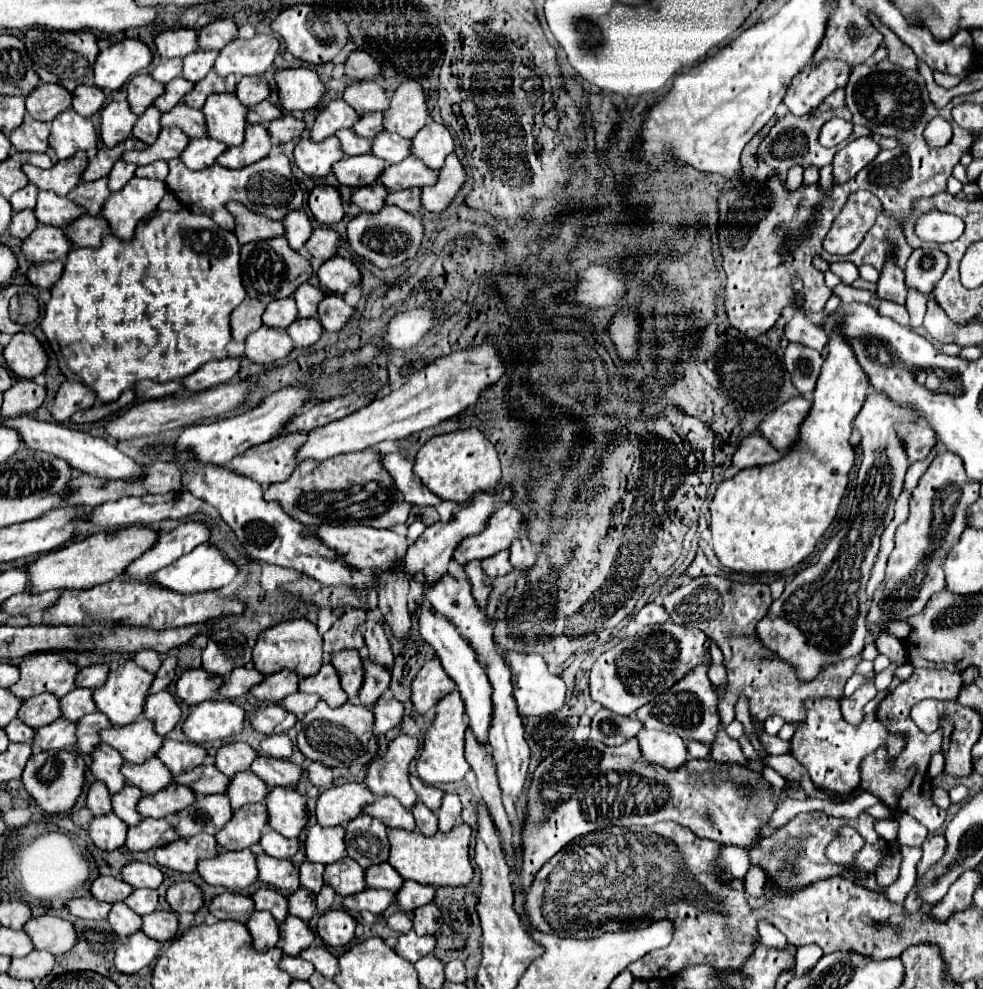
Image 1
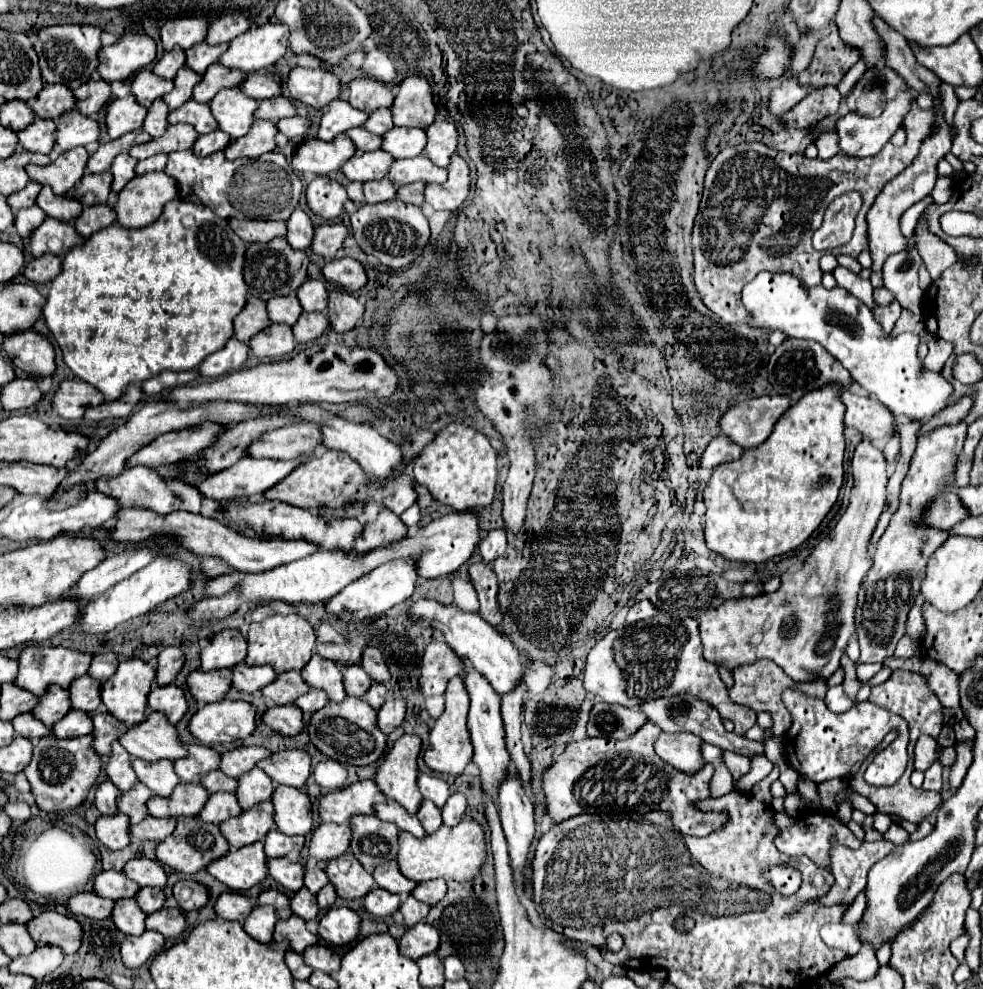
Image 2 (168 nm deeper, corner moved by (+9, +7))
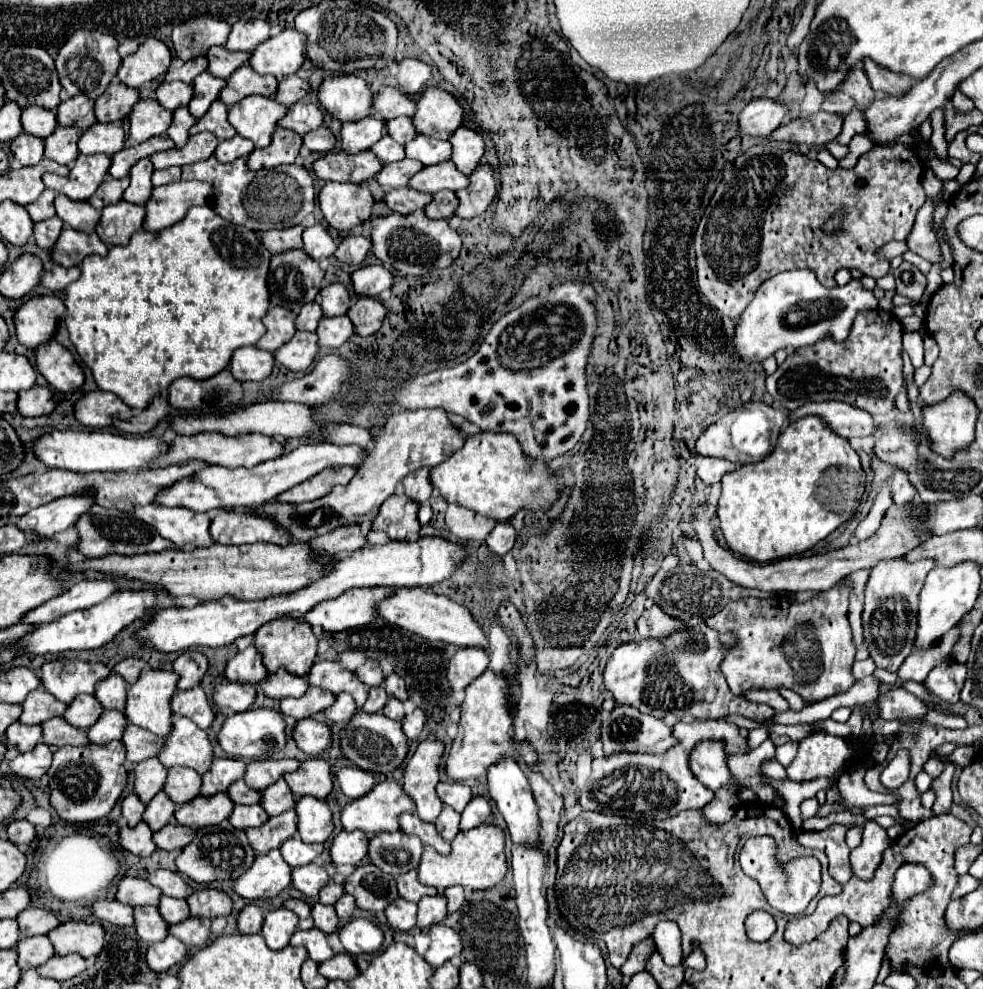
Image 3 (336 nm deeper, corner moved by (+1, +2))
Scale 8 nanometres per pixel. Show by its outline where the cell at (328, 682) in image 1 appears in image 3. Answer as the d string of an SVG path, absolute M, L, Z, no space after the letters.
M316 661L308 679L310 679L310 685L326 689L334 695L350 693L360 707L368 699L366 685L350 669L342 667L338 661Z

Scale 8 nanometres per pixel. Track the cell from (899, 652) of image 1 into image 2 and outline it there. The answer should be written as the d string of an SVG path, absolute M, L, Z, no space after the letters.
M888 656L884 660L884 666L888 666L890 670L898 670L898 668L912 670L926 676L930 690L934 690L934 694L940 698L940 702L946 708L960 708L958 674L954 670L948 670L944 664L938 664L938 662L932 662L930 658L920 658L920 656L912 656L912 658Z

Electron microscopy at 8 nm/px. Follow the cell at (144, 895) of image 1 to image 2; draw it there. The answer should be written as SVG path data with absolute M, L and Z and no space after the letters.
M144 886L144 888L138 890L134 900L138 902L140 910L144 910L146 914L152 914L152 912L156 912L156 910L160 910L164 906L164 894L162 894L160 888Z

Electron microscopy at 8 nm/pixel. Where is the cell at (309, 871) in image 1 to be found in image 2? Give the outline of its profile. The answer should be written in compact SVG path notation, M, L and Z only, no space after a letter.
M304 868L304 886L312 892L312 894L316 894L322 886L326 886L328 884L328 878L326 878L326 872L324 870L320 870L320 868L314 868L314 870L308 870L308 868Z

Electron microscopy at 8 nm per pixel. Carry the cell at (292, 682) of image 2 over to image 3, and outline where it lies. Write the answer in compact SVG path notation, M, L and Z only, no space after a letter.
M310 687L308 695L302 695L298 699L296 697L282 699L280 709L282 709L284 715L290 715L294 719L306 719L306 717L316 717L324 709L332 707L334 701L336 701L336 695L332 695L330 691Z

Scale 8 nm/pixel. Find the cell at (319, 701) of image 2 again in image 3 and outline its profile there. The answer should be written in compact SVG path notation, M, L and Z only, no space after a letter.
M340 693L336 703L324 711L324 717L332 723L338 725L346 725L348 719L352 719L352 715L356 715L356 711L360 711L360 707L356 705L356 701L352 699L352 695L348 693Z

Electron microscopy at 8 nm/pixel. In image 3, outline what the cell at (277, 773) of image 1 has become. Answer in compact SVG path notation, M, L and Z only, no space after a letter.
M308 759L294 773L284 775L296 797L316 797L326 799L334 787L334 775L330 775L330 765L324 759Z

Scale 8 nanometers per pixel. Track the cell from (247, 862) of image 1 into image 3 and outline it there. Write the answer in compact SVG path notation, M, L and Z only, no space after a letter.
M278 849L258 855L254 865L236 881L234 891L244 899L274 899L292 881L292 867L284 863Z

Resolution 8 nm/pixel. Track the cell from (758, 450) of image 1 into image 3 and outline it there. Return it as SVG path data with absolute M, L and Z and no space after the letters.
M704 457L698 459L698 477L706 483L706 485L714 485L720 483L720 479L724 477L724 473L730 473L736 469L736 463L726 461L726 459L712 459L712 457Z

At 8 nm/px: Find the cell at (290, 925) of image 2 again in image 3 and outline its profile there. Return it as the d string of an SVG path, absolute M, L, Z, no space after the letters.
M318 929L296 931L294 937L290 939L290 945L304 945L308 949L308 953L310 953L310 959L314 959L316 963L322 963L322 961L334 957L334 951L328 945L326 933L322 933Z

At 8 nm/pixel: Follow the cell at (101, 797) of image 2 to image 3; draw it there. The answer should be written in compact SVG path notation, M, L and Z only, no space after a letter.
M128 795L124 801L122 801L122 815L128 819L128 825L130 827L136 827L140 821L142 821L142 813L144 813L146 805L140 801L138 795Z

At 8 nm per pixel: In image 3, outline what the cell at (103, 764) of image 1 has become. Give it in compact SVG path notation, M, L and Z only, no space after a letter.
M146 759L138 763L134 767L134 773L136 773L134 791L144 803L150 803L152 797L164 789L168 777L168 769L162 763L158 763L158 759Z

